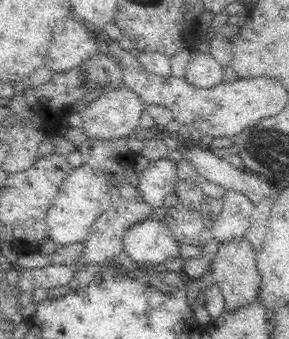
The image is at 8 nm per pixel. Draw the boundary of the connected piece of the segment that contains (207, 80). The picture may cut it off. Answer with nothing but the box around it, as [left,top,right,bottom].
[184,55,225,88]

